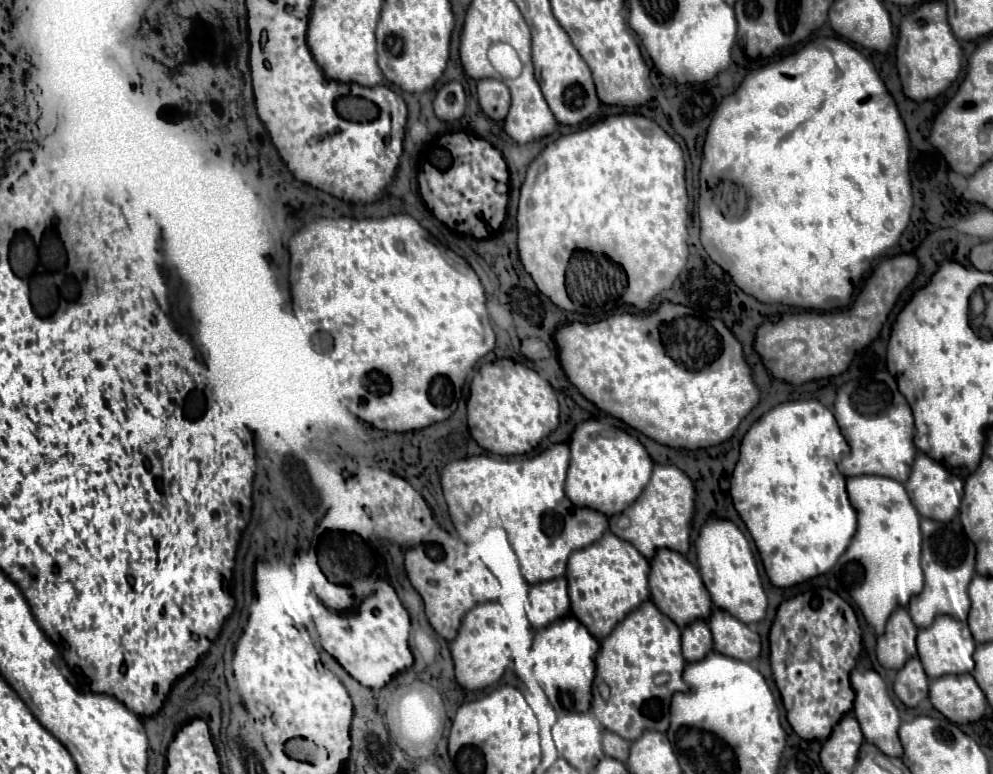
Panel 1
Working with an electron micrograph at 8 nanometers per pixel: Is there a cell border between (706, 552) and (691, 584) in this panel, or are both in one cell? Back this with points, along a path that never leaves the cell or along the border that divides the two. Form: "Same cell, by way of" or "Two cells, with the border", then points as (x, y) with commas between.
Two cells, with the border (697, 566), (698, 571), (701, 573), (701, 578), (705, 583), (705, 588), (707, 588), (709, 594), (711, 595), (714, 607)

